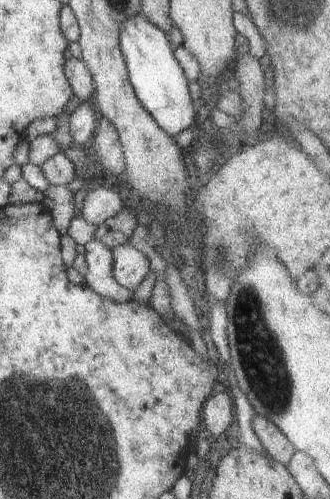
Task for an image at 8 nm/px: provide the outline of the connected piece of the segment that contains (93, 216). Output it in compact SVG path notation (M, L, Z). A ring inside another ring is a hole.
M103 186L89 189L84 198L81 216L89 225L97 227L115 217L123 205L121 197L111 189Z

